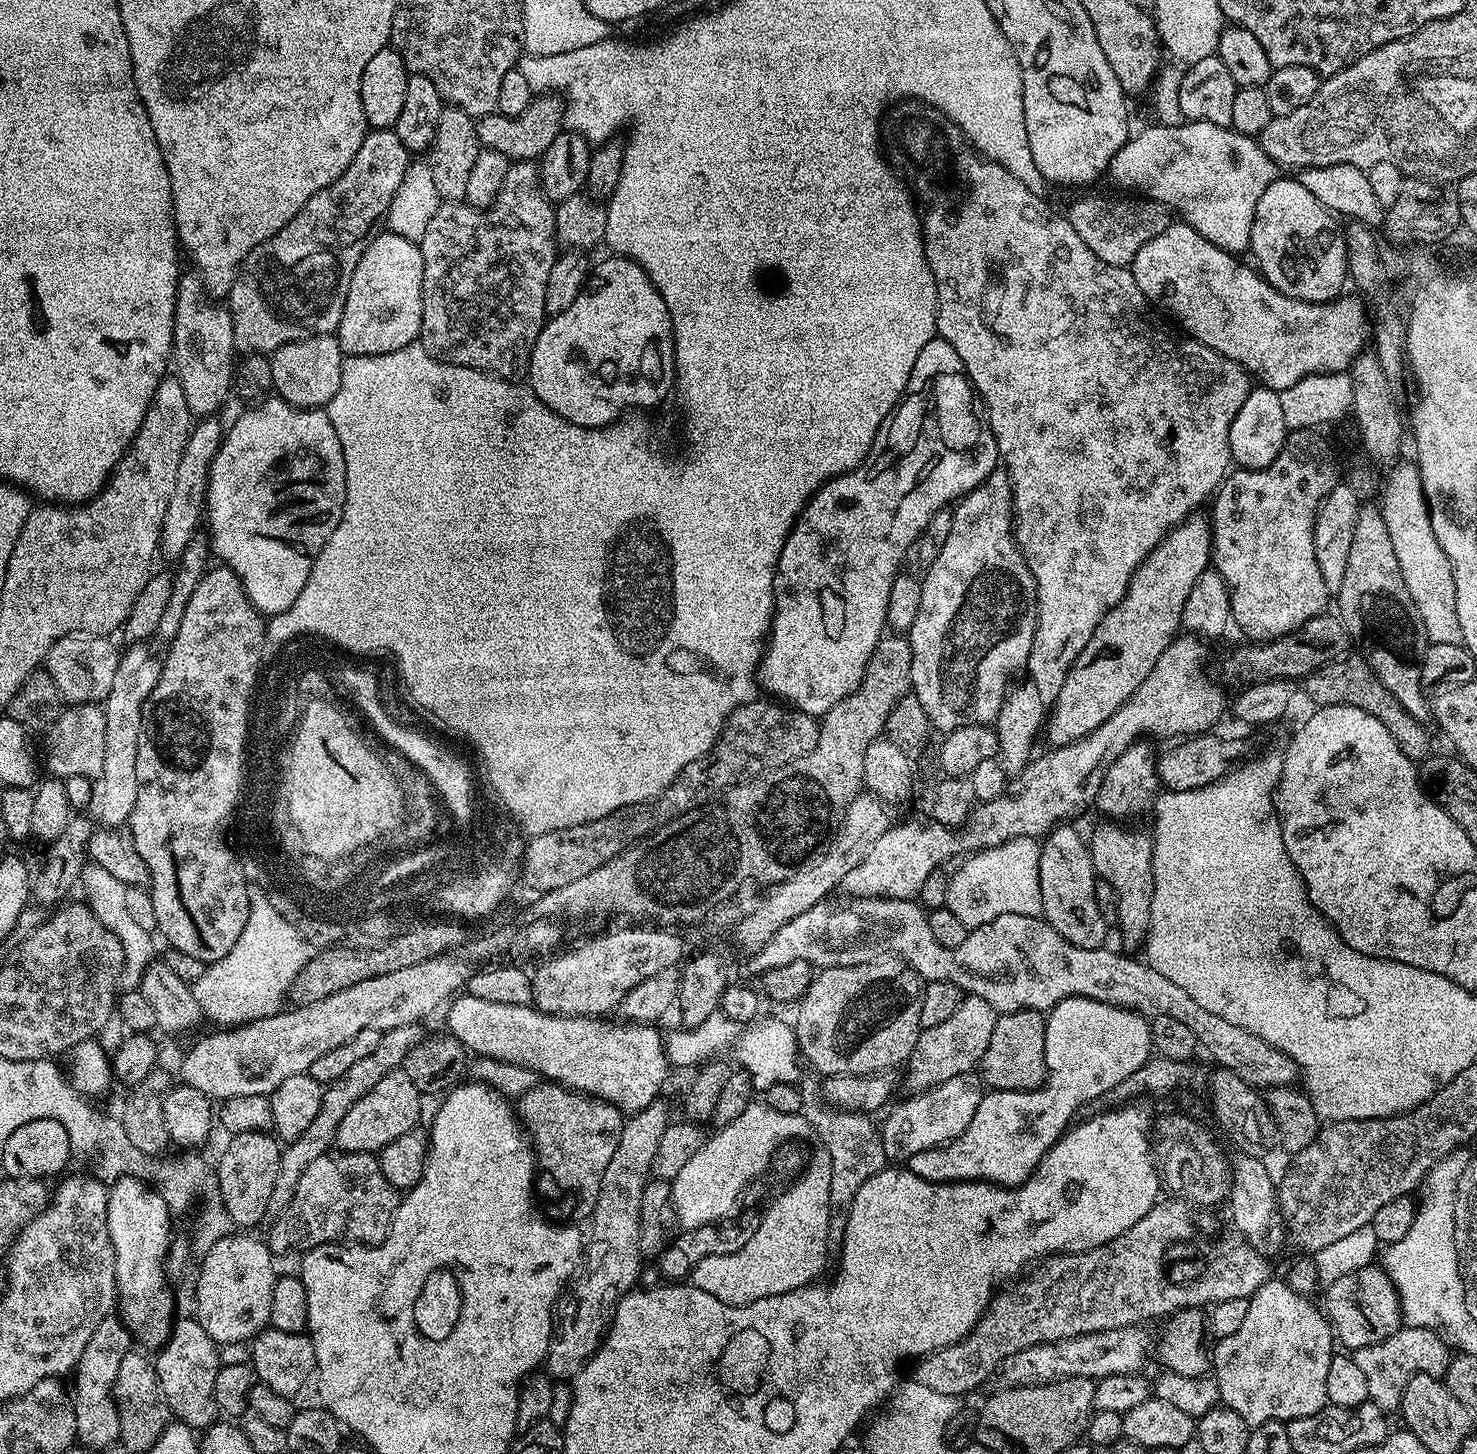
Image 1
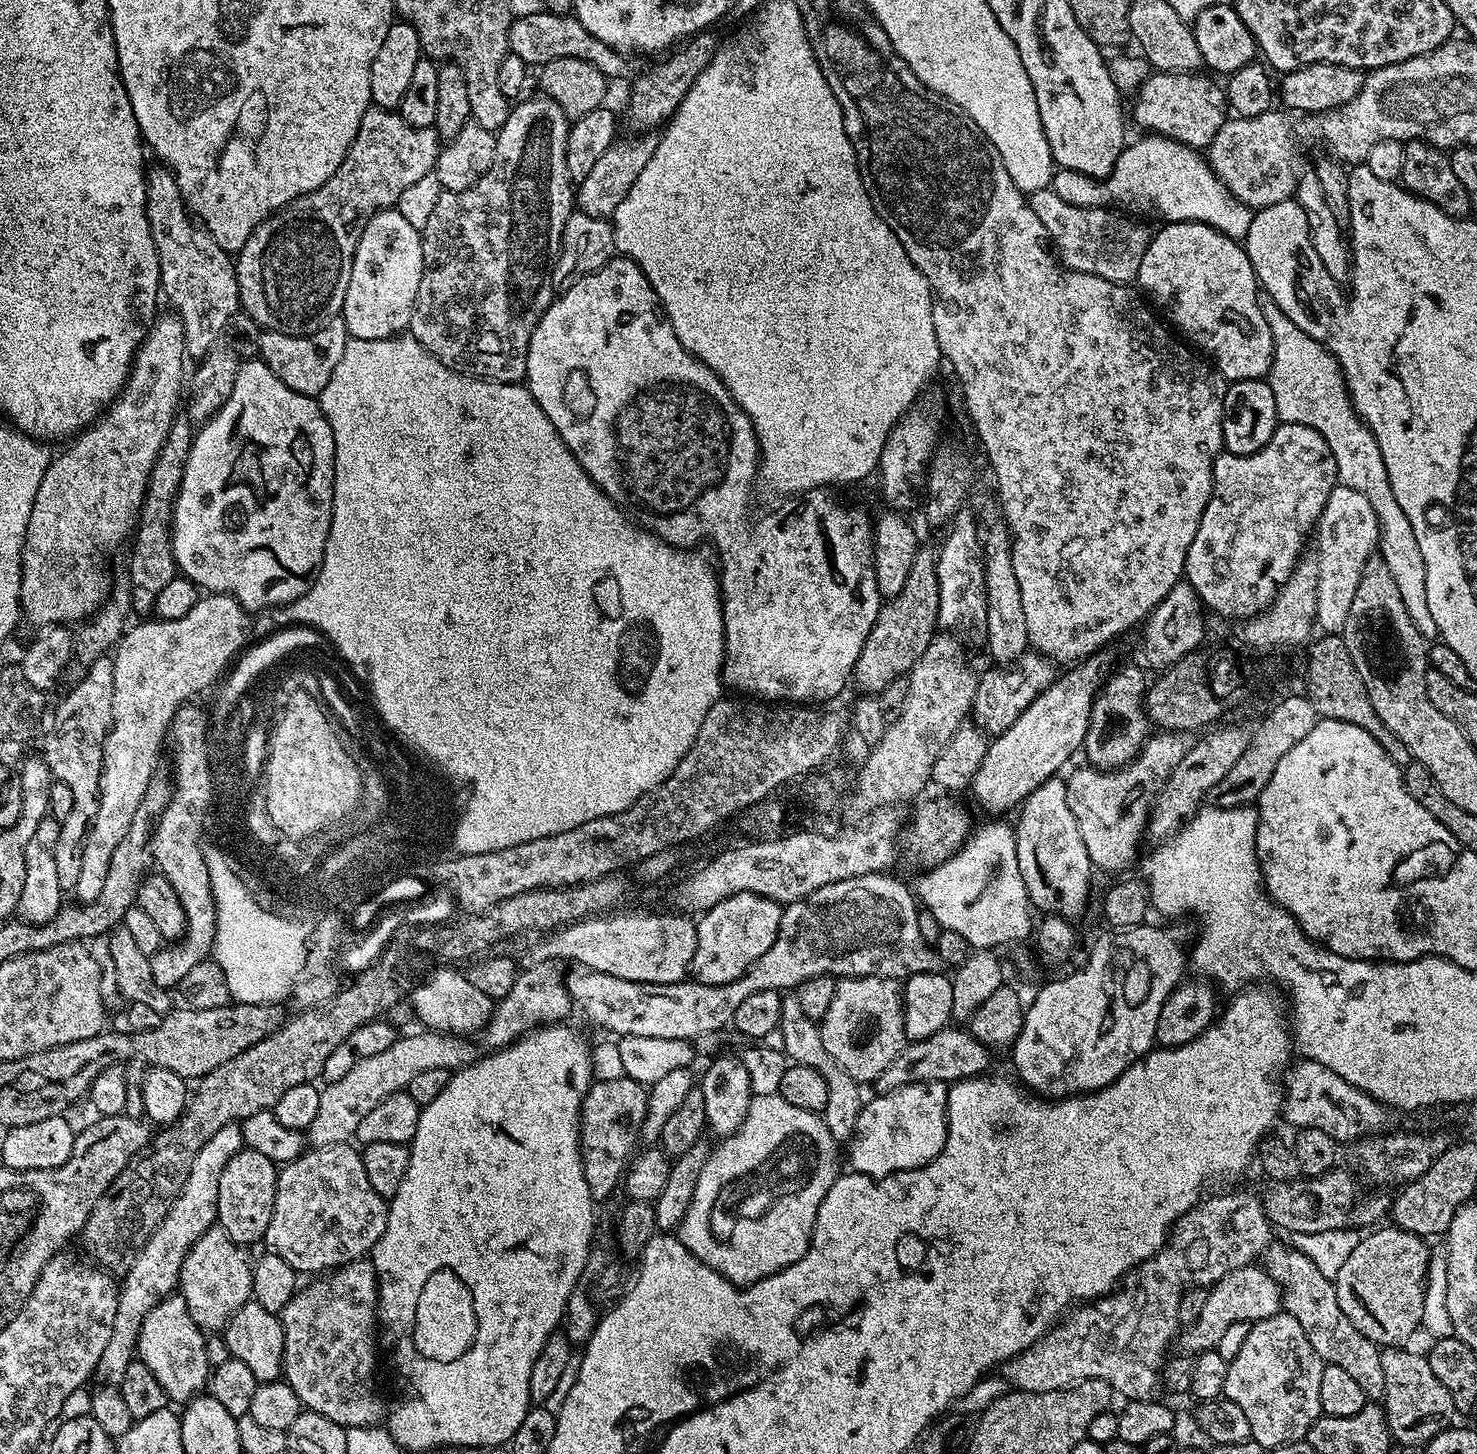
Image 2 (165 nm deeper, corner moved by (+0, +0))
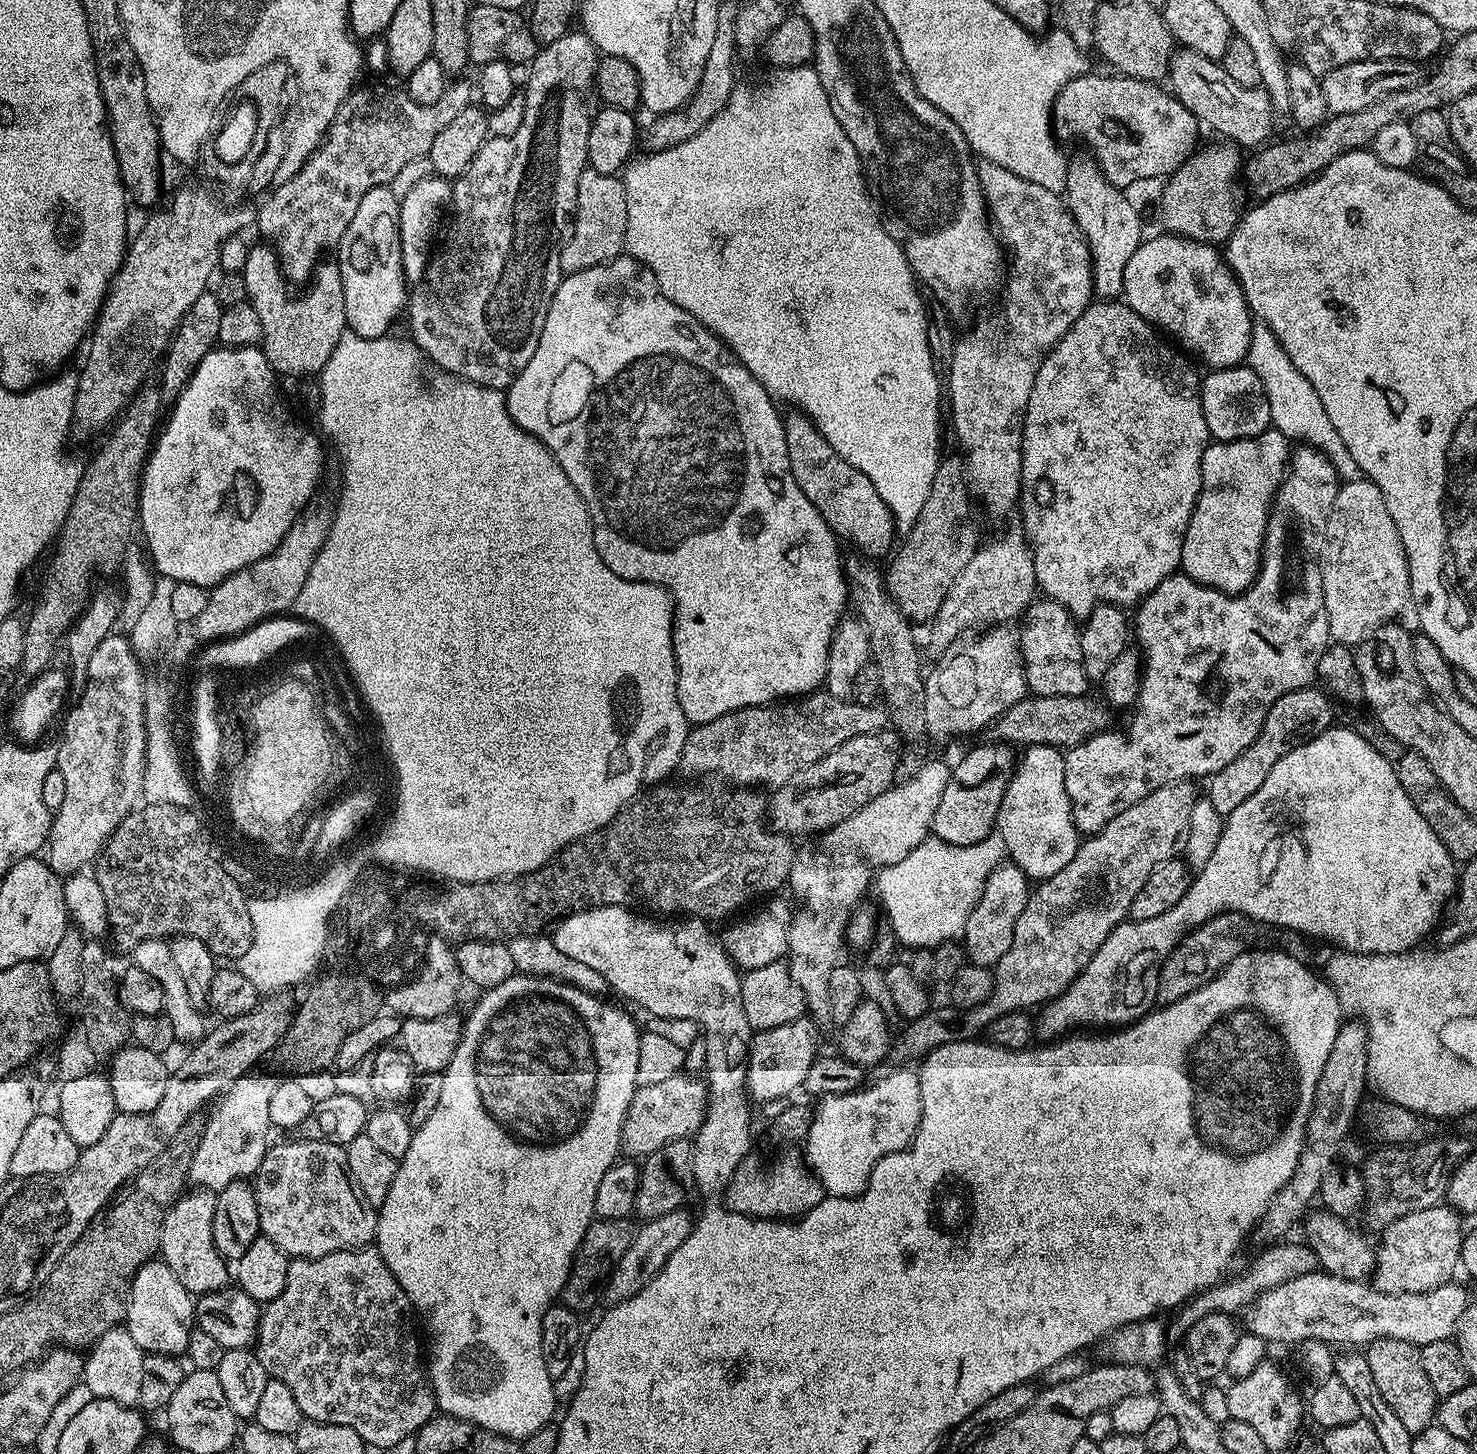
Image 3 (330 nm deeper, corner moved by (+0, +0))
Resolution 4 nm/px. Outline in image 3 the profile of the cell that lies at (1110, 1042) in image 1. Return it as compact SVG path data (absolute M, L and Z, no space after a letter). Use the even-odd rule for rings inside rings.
M1333 726L1327 728L1322 734L1318 734L1313 740L1308 740L1302 746L1290 750L1286 758L1278 758L1278 762L1271 768L1266 782L1226 817L1224 829L1218 838L1218 846L1214 846L1214 854L1204 864L1199 865L1197 874L1189 883L1186 894L1182 894L1182 902L1170 906L1166 914L1158 914L1158 918L1149 920L1125 919L1117 925L1112 933L1098 947L1097 952L1089 960L1089 964L1082 969L1077 978L1069 985L1059 997L1049 1000L1039 1009L1040 1017L1034 1020L1034 1032L1041 1041L1051 1042L1057 1038L1069 1035L1070 1030L1088 1030L1091 1024L1108 1024L1109 1029L1115 1030L1121 1026L1133 1024L1143 1016L1153 1011L1156 1004L1156 991L1158 990L1158 978L1160 968L1168 960L1168 956L1179 946L1181 940L1193 932L1195 928L1201 928L1211 916L1217 916L1220 912L1240 912L1253 922L1264 924L1277 924L1280 928L1289 928L1292 932L1301 932L1304 936L1317 936L1320 940L1329 940L1339 946L1345 952L1358 952L1362 956L1393 956L1399 952L1410 952L1417 947L1419 940L1424 940L1428 935L1437 931L1442 920L1442 913L1447 909L1455 891L1458 875L1457 861L1442 846L1438 834L1430 830L1430 822L1414 810L1414 802L1406 798L1406 790L1402 790L1402 782L1398 782L1398 774L1393 761L1382 758L1366 738L1362 738L1351 727L1339 728Z

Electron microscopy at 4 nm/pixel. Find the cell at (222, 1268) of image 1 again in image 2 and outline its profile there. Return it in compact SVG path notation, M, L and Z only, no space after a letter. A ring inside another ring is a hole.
M213 1226L202 1234L194 1242L194 1246L186 1254L186 1262L182 1262L180 1271L180 1282L178 1285L178 1294L186 1302L190 1310L190 1318L199 1328L205 1330L220 1330L228 1323L228 1320L236 1313L245 1302L252 1299L252 1265L253 1257L248 1257L249 1249L243 1244L236 1244L226 1234L226 1230L219 1226Z

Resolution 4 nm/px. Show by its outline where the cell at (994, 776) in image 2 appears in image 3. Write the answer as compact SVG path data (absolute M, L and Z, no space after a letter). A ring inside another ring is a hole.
M984 742L981 748L972 748L952 768L952 776L938 802L938 810L934 810L931 835L937 840L954 846L970 846L982 842L982 838L993 835L996 826L996 815L1002 806L1002 798L1006 794L1006 786L1012 773L1016 771L1018 756L1009 745L999 742Z

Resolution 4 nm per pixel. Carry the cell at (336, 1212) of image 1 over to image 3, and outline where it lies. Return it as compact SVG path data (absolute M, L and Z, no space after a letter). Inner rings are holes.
M293 1138L285 1144L273 1143L262 1158L254 1177L260 1231L290 1258L317 1260L326 1254L367 1248L376 1238L377 1209L371 1208L357 1190L346 1166L344 1148L334 1142Z

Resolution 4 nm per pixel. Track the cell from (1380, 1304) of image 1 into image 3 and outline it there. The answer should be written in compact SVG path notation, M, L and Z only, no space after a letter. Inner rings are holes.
M1437 1206L1418 1210L1398 1218L1393 1224L1383 1229L1384 1237L1380 1245L1375 1245L1376 1267L1374 1269L1374 1284L1381 1292L1429 1292L1440 1284L1449 1283L1452 1271L1457 1271L1460 1262L1460 1228L1461 1213L1451 1206Z

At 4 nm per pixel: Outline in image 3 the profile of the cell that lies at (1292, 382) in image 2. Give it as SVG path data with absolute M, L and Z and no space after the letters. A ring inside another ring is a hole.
M1263 322L1253 323L1246 364L1254 370L1254 374L1258 374L1258 382L1262 382L1262 390L1266 390L1266 402L1270 402L1271 427L1277 428L1289 441L1303 441L1305 445L1326 454L1341 481L1357 479L1361 475L1358 462L1354 462L1350 450L1346 450L1346 442L1338 438L1338 430L1334 430L1326 414L1326 406L1322 406L1322 398L1318 398L1318 390L1314 390L1302 370L1298 370L1298 366L1290 362L1290 358L1276 340L1276 335Z

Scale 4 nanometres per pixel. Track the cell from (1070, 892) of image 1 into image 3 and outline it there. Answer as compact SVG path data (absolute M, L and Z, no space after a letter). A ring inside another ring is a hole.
M1034 744L1023 752L1006 786L995 831L1002 838L1007 859L1018 865L1029 881L1041 882L1058 874L1074 858L1082 836L1072 817L1070 794L1066 794L1064 752L1049 744Z

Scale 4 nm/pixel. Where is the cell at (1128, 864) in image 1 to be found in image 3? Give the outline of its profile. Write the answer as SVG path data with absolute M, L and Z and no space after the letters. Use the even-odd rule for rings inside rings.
M1300 446L1291 453L1288 470L1284 474L1284 481L1276 491L1272 500L1272 510L1268 514L1268 529L1264 539L1264 553L1260 555L1260 572L1256 575L1255 582L1246 591L1239 594L1219 592L1205 584L1194 582L1183 574L1167 576L1149 596L1140 601L1134 612L1134 640L1140 643L1139 651L1142 653L1142 671L1140 673L1140 695L1136 697L1134 713L1136 717L1125 728L1113 727L1106 732L1091 736L1081 744L1064 752L1064 765L1066 766L1066 794L1070 794L1070 810L1077 829L1084 834L1093 834L1102 831L1107 823L1122 811L1127 810L1136 802L1142 801L1152 791L1178 780L1187 781L1189 778L1204 776L1210 778L1222 766L1234 762L1254 738L1258 738L1258 730L1262 730L1262 722L1266 722L1266 714L1282 694L1290 694L1290 690L1307 688L1316 680L1318 658L1328 649L1330 637L1328 635L1328 619L1326 618L1326 602L1322 594L1322 557L1324 554L1324 535L1326 522L1330 514L1330 506L1334 506L1334 498L1338 494L1342 483L1336 475L1334 466L1318 449L1311 446Z

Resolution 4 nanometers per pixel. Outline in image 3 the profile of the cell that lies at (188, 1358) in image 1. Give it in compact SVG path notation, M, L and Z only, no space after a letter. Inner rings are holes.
M153 1258L134 1274L128 1295L126 1327L130 1338L138 1342L145 1354L154 1356L175 1356L188 1351L188 1339L196 1318L196 1305L191 1292L178 1282L174 1270L164 1264L163 1259Z

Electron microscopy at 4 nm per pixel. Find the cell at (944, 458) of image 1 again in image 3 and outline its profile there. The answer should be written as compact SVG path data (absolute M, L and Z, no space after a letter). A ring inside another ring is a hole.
M621 254L609 264L565 275L548 307L546 322L538 338L538 350L534 350L534 358L526 362L524 369L508 385L506 399L512 421L534 438L544 441L558 466L566 470L566 478L570 478L582 502L586 502L592 519L594 546L604 559L604 565L615 576L657 584L671 594L676 693L689 725L714 722L714 718L722 718L739 708L755 708L781 698L799 698L823 685L832 635L840 621L845 619L844 607L847 609L850 604L838 537L829 530L810 498L802 494L790 470L787 448L768 448L768 420L775 418L777 408L768 391L750 374L750 370L737 362L724 341L702 326L694 314L682 310L682 306L674 306L674 302L660 292L654 274L645 264Z

